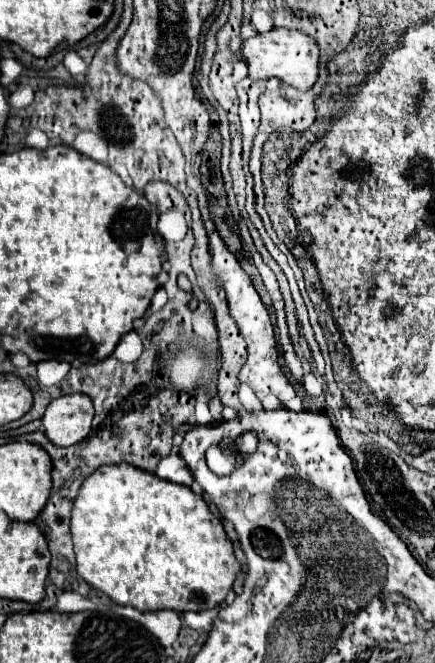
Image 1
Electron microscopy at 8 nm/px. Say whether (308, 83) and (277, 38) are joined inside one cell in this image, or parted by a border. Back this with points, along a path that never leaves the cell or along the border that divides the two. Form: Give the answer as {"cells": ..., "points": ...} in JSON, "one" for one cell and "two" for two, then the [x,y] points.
{"cells":"one","points":[[296,62],[291,52]]}

